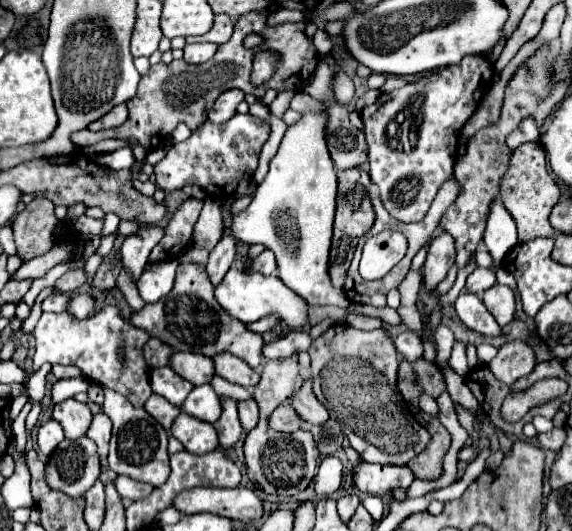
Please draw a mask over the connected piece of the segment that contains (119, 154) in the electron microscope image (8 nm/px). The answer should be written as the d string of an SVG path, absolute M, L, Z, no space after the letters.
M118 148L114 152L100 154L98 156L98 164L108 166L112 170L122 170L122 168L132 170L132 166L134 166L134 154L132 154L130 148Z

